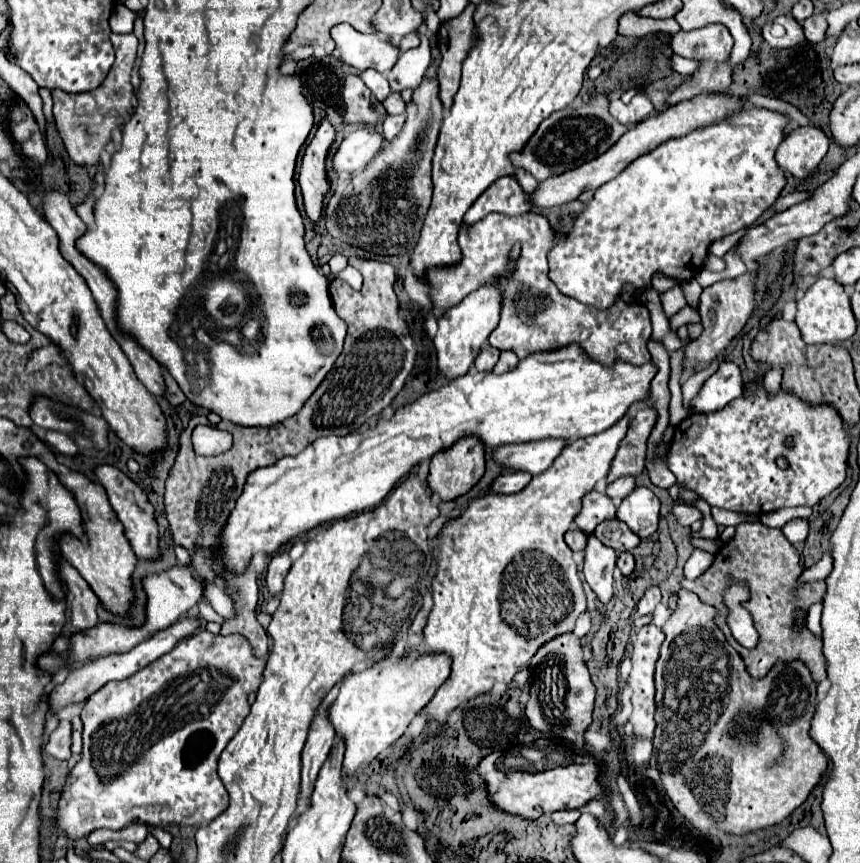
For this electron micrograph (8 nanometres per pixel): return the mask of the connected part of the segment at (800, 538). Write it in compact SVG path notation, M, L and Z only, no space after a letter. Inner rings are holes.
M793 519L793 521L785 523L781 527L781 531L789 542L800 543L805 541L808 536L809 523L807 523L807 519ZM791 535L795 535L795 537L791 537Z

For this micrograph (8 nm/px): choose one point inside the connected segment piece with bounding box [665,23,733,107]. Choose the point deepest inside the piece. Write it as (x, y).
(712, 44)

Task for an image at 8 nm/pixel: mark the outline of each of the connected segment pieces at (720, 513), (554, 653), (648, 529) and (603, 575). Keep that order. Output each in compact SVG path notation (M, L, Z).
M711 507L711 515L713 515L713 519L715 519L715 523L717 525L737 525L737 523L741 523L741 519L743 521L747 521L747 519L757 519L755 515L745 515L745 513L735 513L735 511L727 511L727 509L719 509L719 507Z
M575 633L551 639L551 643L545 643L533 655L529 673L529 701L525 705L529 725L551 739L563 739L573 743L577 749L583 749L585 731L591 725L595 705L595 687L583 659L581 639Z
M637 487L621 501L617 519L627 523L627 527L641 539L651 537L659 523L659 499L651 489Z
M589 535L585 549L583 575L589 587L597 593L601 603L609 603L613 597L613 569L615 569L615 551L605 547L595 535Z

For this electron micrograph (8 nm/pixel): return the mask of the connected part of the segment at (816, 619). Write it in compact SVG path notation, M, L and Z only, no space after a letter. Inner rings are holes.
M819 601L819 603L813 603L813 605L809 607L809 617L807 617L807 629L809 629L815 637L819 637L819 639L821 639L821 607L823 607L821 601Z

